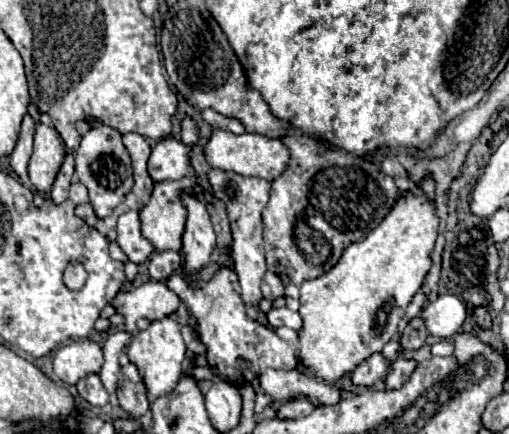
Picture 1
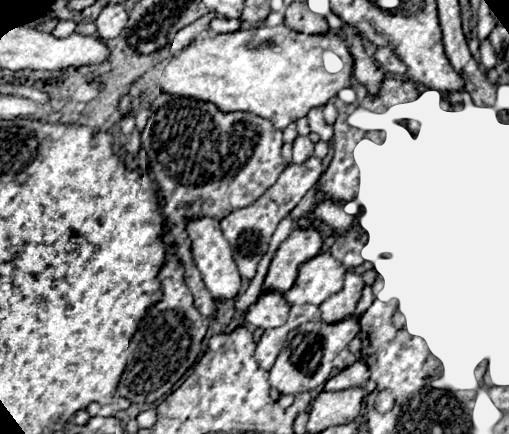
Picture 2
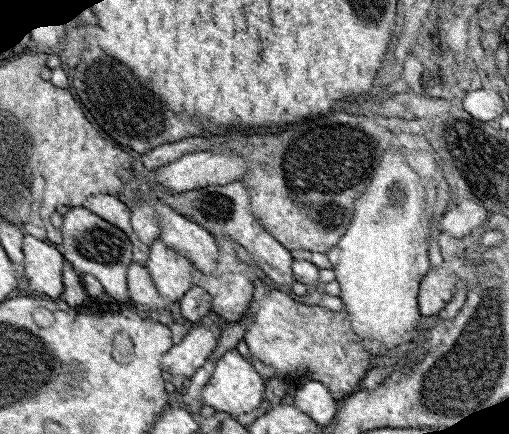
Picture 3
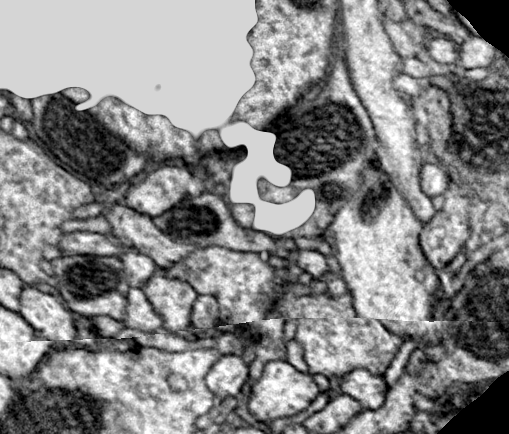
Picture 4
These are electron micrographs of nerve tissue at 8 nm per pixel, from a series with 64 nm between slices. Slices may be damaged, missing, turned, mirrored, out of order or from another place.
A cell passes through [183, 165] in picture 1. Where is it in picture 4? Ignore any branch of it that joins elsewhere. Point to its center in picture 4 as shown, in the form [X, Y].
[140, 269]

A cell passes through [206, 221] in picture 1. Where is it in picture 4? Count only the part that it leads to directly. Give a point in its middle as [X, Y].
[134, 229]

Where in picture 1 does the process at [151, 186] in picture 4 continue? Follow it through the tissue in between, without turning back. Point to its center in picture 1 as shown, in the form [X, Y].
[252, 154]

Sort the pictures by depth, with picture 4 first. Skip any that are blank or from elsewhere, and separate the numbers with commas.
4, 3, 2, 1

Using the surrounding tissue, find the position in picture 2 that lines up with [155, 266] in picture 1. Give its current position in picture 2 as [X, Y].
[354, 256]

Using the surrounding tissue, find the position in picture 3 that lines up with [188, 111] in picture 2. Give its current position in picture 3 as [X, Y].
[358, 164]

